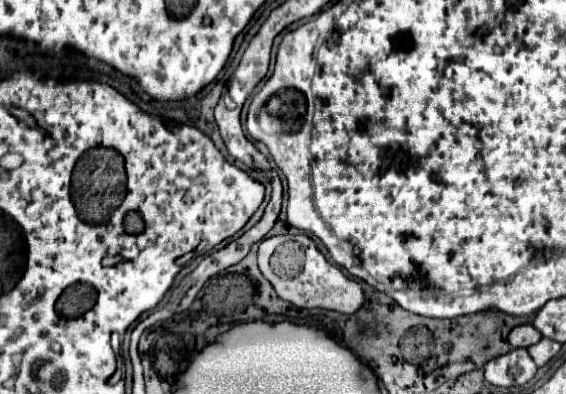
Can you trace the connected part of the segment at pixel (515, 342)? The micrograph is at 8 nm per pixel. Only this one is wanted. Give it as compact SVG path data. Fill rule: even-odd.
M522 324L522 326L516 326L510 336L508 336L508 342L512 348L530 348L532 344L536 344L538 340L542 338L542 334L532 326L532 324Z

